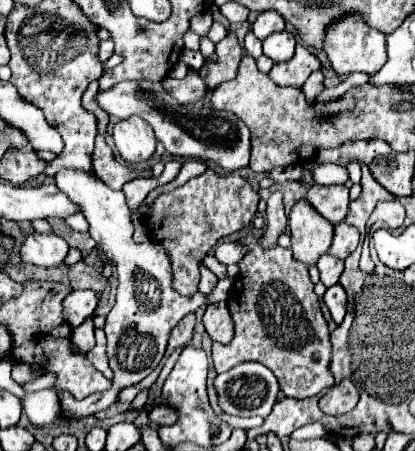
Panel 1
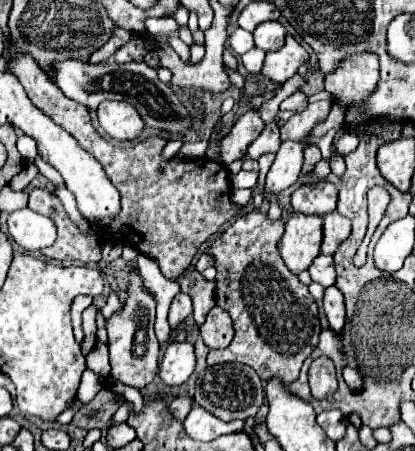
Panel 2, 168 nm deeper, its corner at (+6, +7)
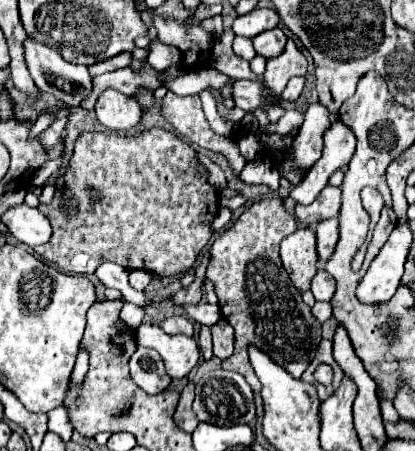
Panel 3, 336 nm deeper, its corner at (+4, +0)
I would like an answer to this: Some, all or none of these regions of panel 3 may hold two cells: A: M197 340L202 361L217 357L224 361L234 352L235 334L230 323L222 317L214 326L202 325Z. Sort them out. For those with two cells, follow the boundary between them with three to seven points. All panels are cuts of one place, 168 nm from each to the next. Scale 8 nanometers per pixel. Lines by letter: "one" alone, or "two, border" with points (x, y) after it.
A: two, border (209, 327), (212, 342), (214, 356)

